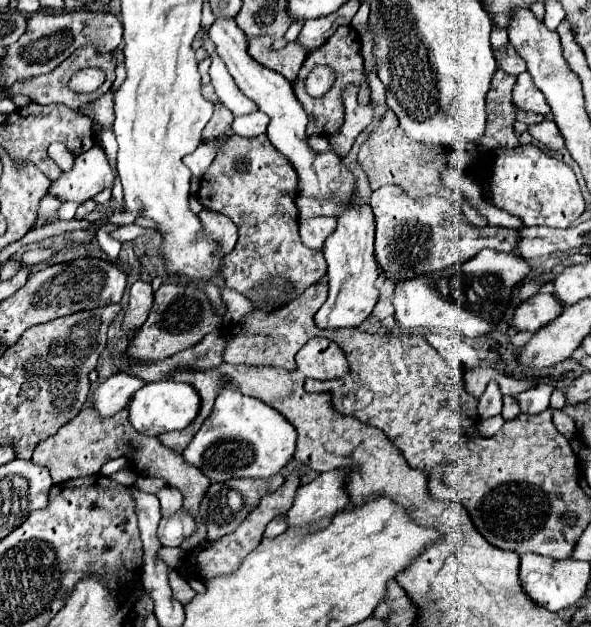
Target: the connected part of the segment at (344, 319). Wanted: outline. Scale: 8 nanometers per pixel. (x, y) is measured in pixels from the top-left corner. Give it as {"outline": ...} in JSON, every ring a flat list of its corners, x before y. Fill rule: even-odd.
{"outline":[[357,198,357,204,343,208,337,218,335,232,327,238,323,254,327,260,327,276,329,276,329,298,317,310,315,324,317,328,357,328,371,312,379,300,379,290,375,288,375,280,379,276,379,268,375,262,373,250,375,236,375,218,371,206]]}

